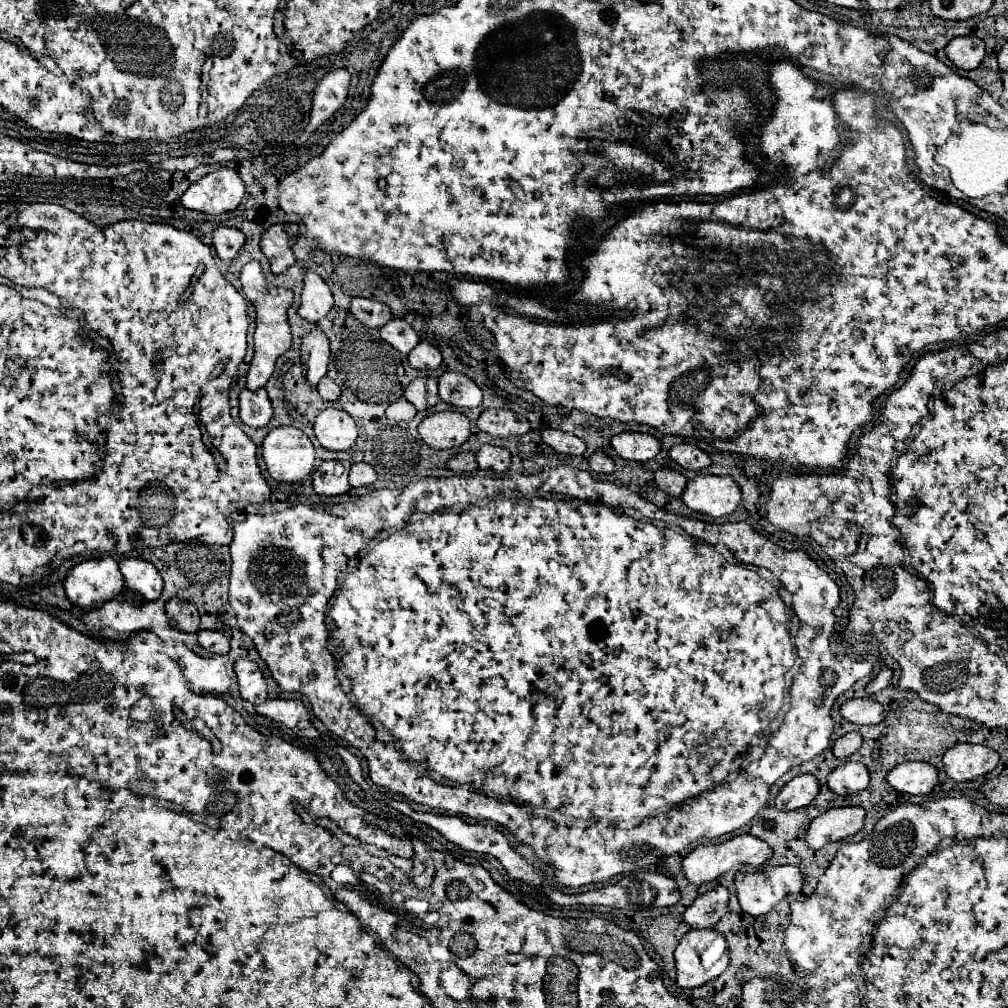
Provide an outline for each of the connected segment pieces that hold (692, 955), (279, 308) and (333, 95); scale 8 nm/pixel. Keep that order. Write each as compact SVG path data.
M689 932L679 940L675 948L675 960L677 960L677 984L681 988L697 988L707 984L709 980L717 978L721 970L705 970L699 962L699 954L695 946L689 944Z
M251 260L249 264L243 266L239 280L241 280L241 288L243 288L245 296L251 300L255 314L257 314L257 328L255 328L255 336L253 336L255 338L255 356L251 360L245 386L249 390L259 390L265 386L265 382L273 374L277 358L291 348L291 330L289 330L289 322L287 322L287 310L293 304L293 292L287 288L271 286L265 280L257 260Z
M339 68L329 72L315 88L313 94L313 108L309 112L309 124L305 126L301 138L308 139L323 122L327 122L329 116L329 108L341 108L343 102L347 100L349 94L349 72Z

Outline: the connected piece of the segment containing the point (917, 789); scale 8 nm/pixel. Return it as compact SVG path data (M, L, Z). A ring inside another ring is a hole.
M903 762L887 772L887 784L901 794L929 794L937 784L937 770L927 762Z

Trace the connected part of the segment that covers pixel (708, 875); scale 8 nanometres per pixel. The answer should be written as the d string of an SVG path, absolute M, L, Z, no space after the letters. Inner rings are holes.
M739 834L739 836L733 836L731 840L725 840L721 844L707 844L707 846L697 846L685 860L683 860L683 872L685 872L685 878L691 882L691 884L705 884L705 882L711 882L715 878L719 878L721 874L733 870L733 868L739 868L739 866L753 866L753 868L761 868L771 856L771 848L751 836L751 834Z

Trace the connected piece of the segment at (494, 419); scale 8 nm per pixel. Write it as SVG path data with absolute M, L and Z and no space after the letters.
M485 410L479 420L477 420L479 430L499 436L499 438L509 438L509 436L521 436L531 430L531 424L525 418L519 418L511 410Z

